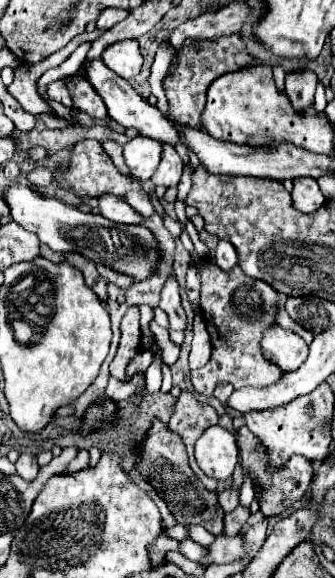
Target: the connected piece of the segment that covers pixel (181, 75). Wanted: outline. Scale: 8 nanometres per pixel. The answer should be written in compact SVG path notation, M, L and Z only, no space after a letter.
M238 35L220 37L218 41L214 41L214 45L206 45L202 53L186 53L186 57L178 53L178 57L180 57L180 63L176 65L172 75L164 79L164 91L170 103L170 117L176 119L180 125L200 129L200 115L204 111L206 91L212 85L212 81L224 73L232 73L246 67L248 63L252 63L252 59L244 53L244 43Z

